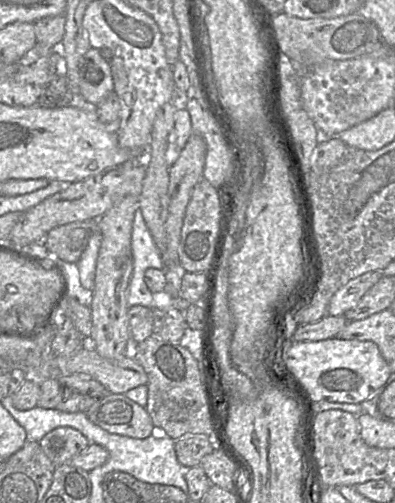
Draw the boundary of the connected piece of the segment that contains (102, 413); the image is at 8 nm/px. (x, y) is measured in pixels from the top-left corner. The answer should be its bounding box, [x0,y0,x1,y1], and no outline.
[86,393,153,439]

